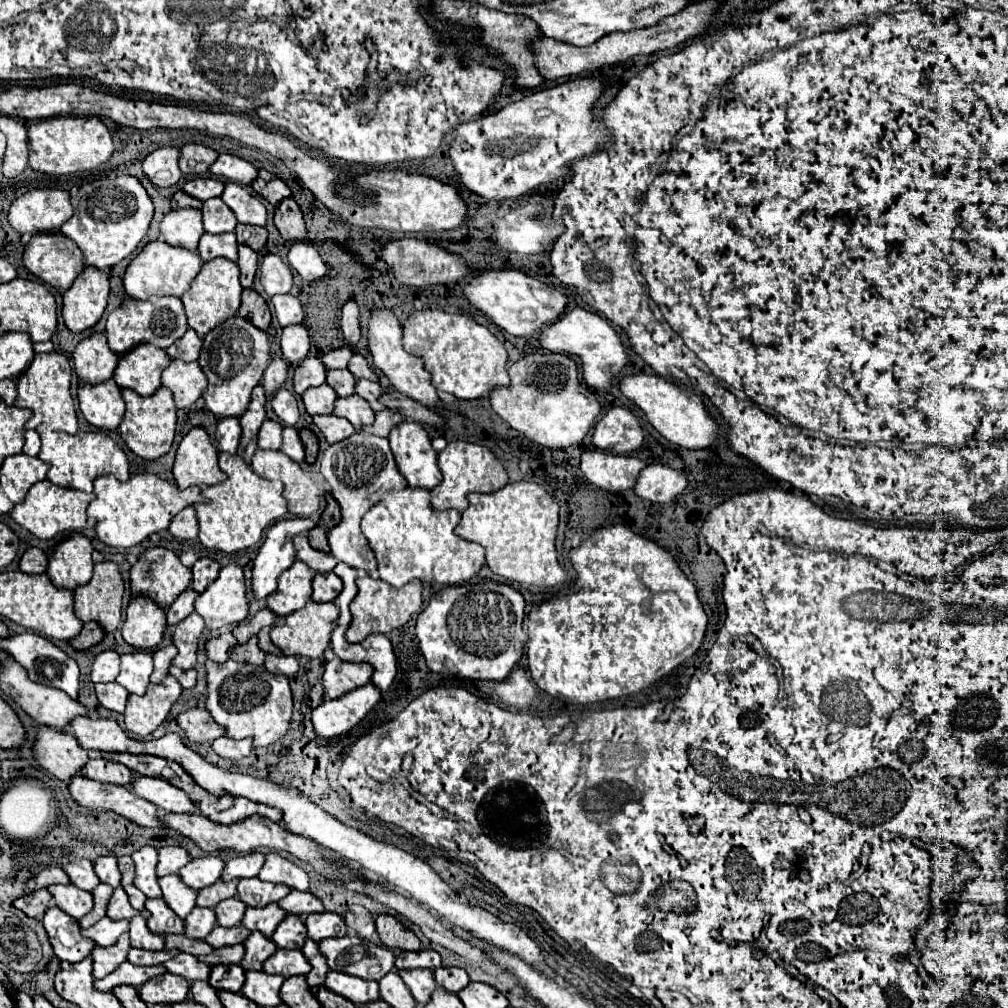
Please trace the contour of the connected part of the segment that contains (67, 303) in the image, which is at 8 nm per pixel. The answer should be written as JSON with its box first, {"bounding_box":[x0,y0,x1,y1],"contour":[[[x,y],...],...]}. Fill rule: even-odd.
{"bounding_box":[63,266,109,334],"contour":[[[87,266],[73,286],[63,294],[63,320],[65,326],[79,334],[87,328],[93,328],[107,306],[109,296],[109,280],[101,270]]]}

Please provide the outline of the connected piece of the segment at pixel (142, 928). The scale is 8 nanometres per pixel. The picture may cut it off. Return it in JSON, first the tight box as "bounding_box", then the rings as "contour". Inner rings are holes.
{"bounding_box":[129,914,165,950],"contour":[[[139,914],[135,918],[131,918],[129,922],[129,938],[131,938],[131,946],[133,948],[143,948],[143,950],[163,950],[165,946],[165,938],[159,934],[149,932],[145,918]]]}

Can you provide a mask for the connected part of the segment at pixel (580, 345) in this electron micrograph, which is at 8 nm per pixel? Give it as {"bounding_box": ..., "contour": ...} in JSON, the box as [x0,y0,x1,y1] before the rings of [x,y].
{"bounding_box":[539,308,629,390],"contour":[[[573,308],[565,312],[557,322],[541,330],[539,346],[549,352],[559,352],[567,356],[579,356],[581,360],[581,374],[583,380],[599,390],[607,390],[613,380],[623,372],[623,368],[629,364],[627,352],[621,346],[621,338],[617,336],[615,328],[609,326],[605,318],[601,318],[597,312],[585,310],[585,308]]]}

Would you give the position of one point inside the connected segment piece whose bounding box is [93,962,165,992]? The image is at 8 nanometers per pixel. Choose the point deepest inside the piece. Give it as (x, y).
(128, 974)

